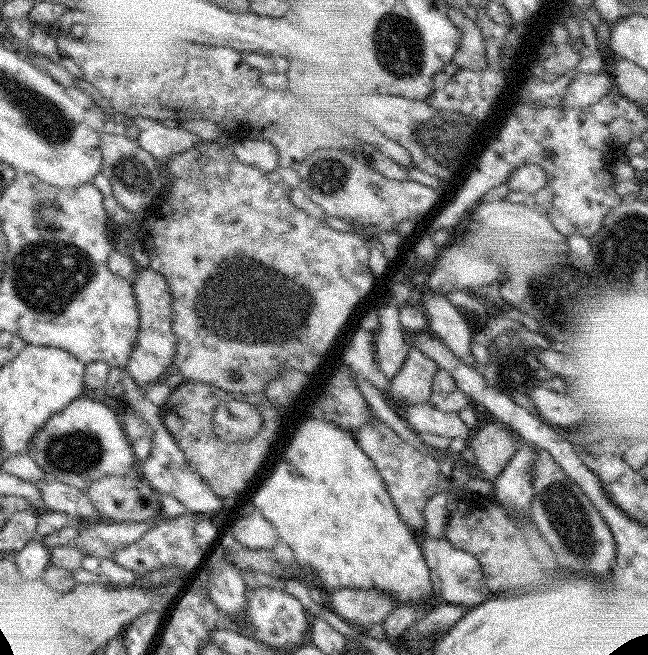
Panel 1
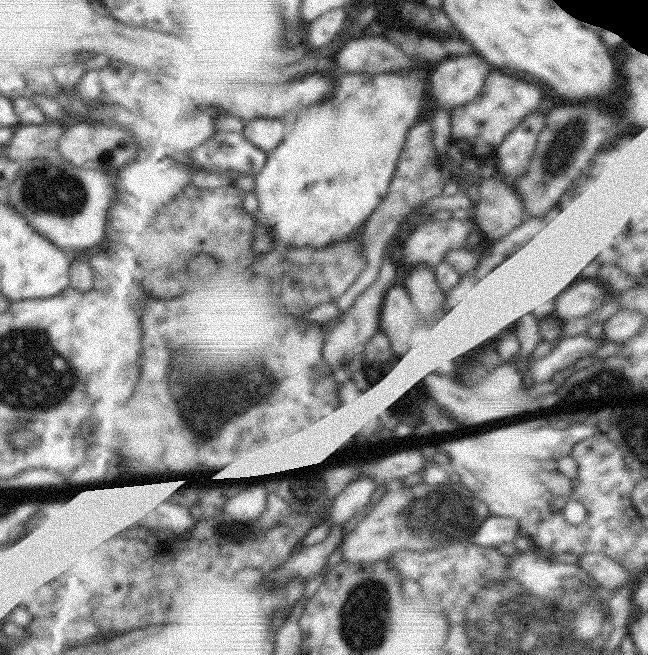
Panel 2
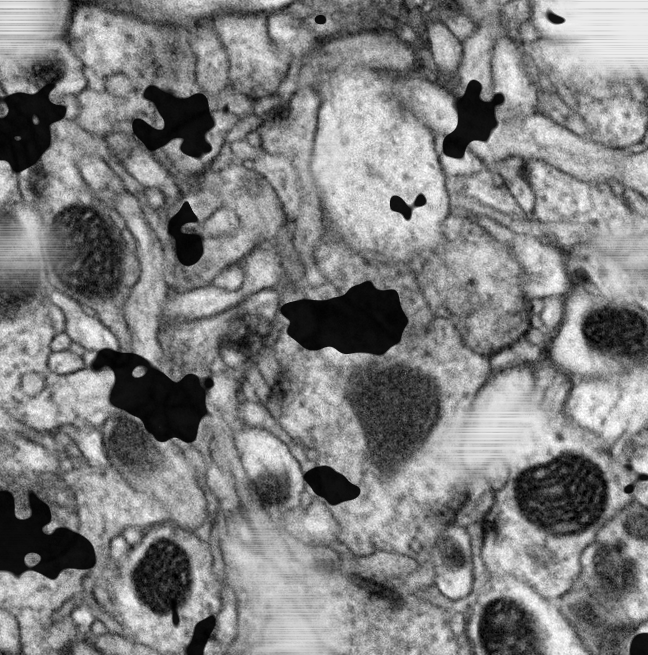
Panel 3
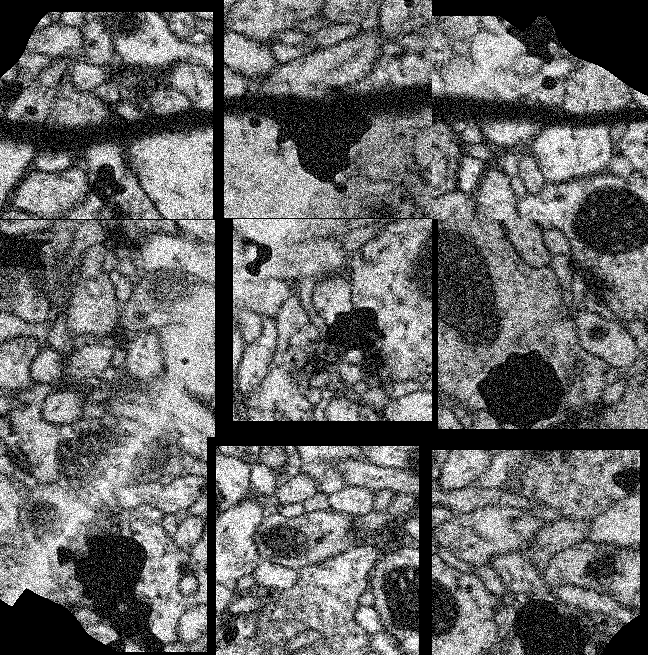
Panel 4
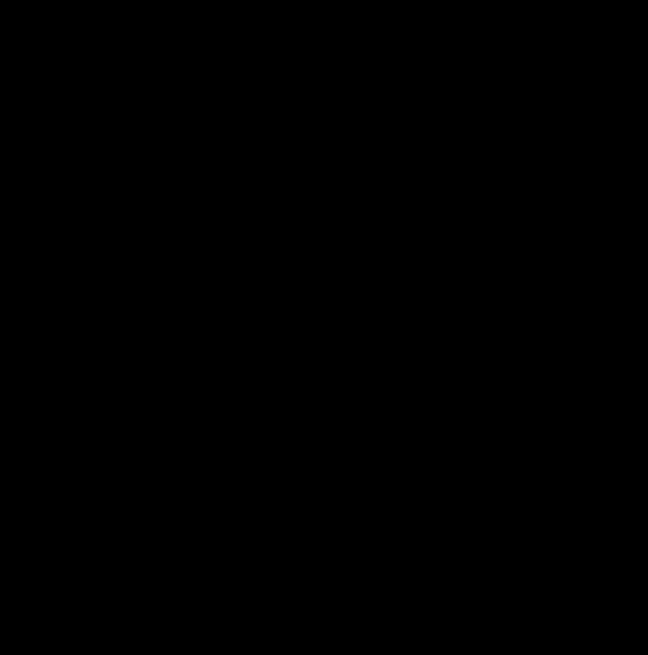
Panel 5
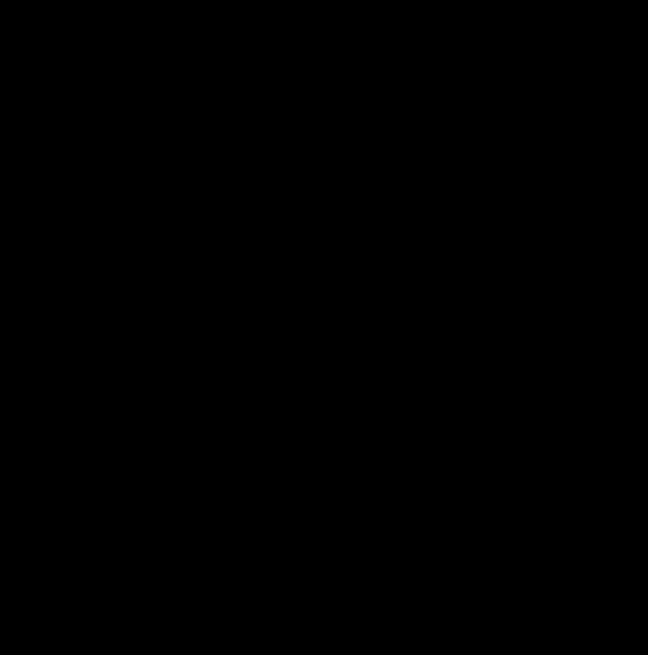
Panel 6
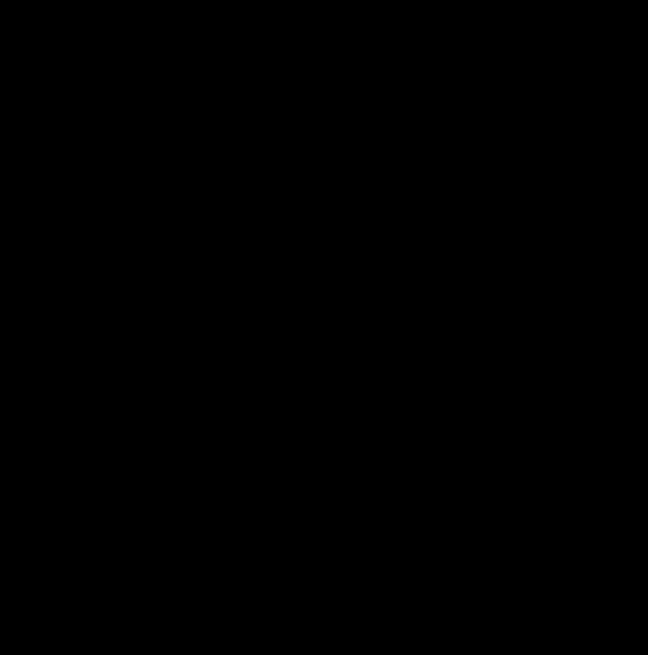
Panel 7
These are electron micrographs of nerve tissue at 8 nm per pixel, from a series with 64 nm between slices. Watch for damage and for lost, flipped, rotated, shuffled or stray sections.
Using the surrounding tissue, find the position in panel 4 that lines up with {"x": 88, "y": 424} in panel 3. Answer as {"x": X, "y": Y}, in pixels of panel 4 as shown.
{"x": 249, "y": 564}

